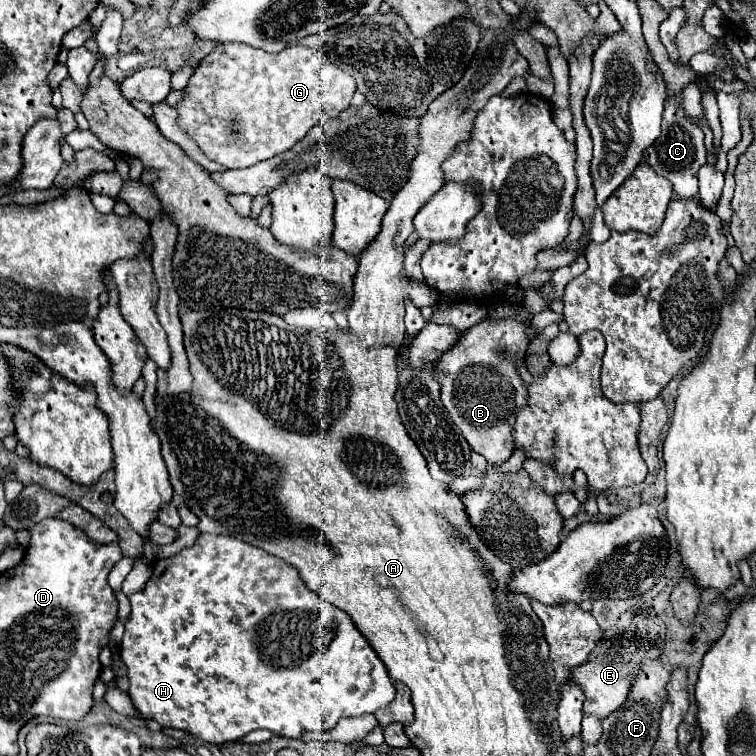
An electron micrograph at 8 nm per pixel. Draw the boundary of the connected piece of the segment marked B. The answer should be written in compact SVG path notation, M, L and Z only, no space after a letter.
M525 308L519 312L521 320L487 318L475 324L461 336L459 344L447 350L447 354L443 354L433 366L433 376L441 386L441 402L451 414L451 420L463 432L471 450L485 456L485 460L493 466L501 466L513 454L513 424L529 400L515 360L523 360L525 356L529 344L529 324L523 324L523 320L531 320L533 314Z

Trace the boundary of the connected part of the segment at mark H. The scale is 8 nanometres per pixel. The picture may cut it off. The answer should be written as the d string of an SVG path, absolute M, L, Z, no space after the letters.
M201 534L191 548L181 550L179 554L171 556L169 560L153 562L153 576L147 582L143 592L129 596L131 600L131 618L125 622L125 636L121 642L121 660L127 666L129 674L129 694L137 706L137 710L161 726L171 726L183 732L189 732L209 744L225 744L231 740L239 740L245 734L267 728L273 734L285 738L301 738L303 732L317 732L317 730L333 730L337 720L343 716L363 716L385 708L395 698L393 682L387 674L385 664L379 660L375 650L369 646L365 636L357 630L349 614L335 608L333 604L325 602L319 594L311 592L305 582L299 578L297 568L287 564L285 560L267 554L265 550L241 542L231 536L217 536L217 534Z

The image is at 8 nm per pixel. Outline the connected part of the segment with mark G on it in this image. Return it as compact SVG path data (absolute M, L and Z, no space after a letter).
M217 44L215 50L207 54L195 68L175 110L179 128L197 142L209 160L225 168L249 168L257 162L287 152L311 128L335 118L351 104L353 92L355 80L329 62L329 58L319 50L295 44L279 54L267 54L251 46Z

